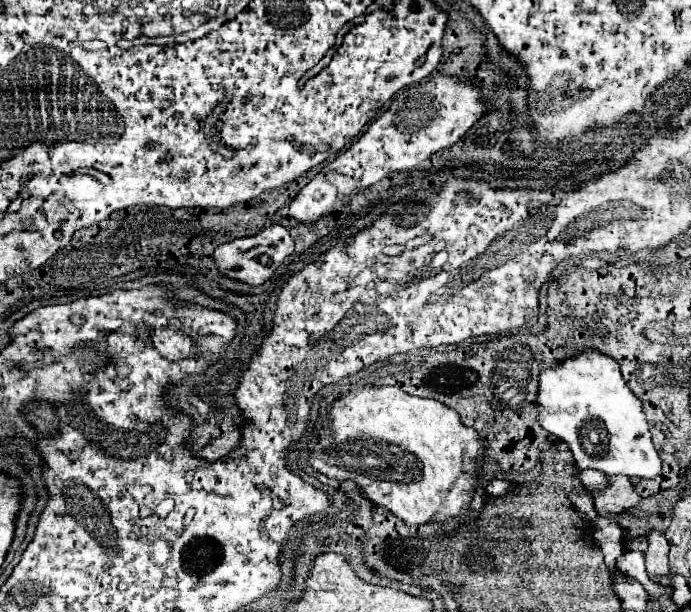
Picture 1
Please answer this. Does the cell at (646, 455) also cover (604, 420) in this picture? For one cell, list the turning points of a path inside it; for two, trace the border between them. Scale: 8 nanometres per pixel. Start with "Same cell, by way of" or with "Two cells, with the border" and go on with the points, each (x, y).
Same cell, by way of (650, 454), (641, 445)

